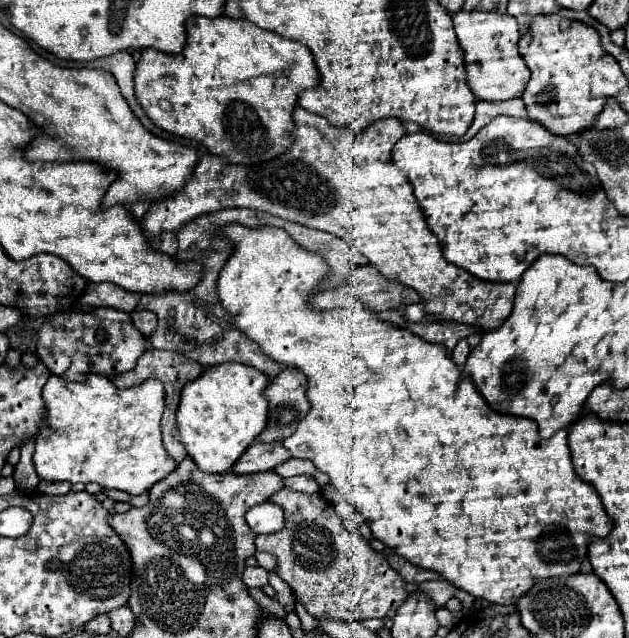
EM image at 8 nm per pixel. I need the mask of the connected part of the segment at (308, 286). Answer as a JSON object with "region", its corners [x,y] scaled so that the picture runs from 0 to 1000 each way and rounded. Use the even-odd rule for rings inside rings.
{"region":[[[364,353],[355,368],[370,378],[374,393],[361,406],[358,418],[348,428],[348,444],[345,444],[345,462],[351,478],[361,484],[361,491],[370,497],[374,509],[380,519],[396,525],[415,550],[424,550],[431,563],[440,569],[453,569],[463,575],[479,578],[488,594],[491,594],[491,629],[494,629],[494,644],[488,654],[472,666],[472,676],[453,688],[453,701],[463,710],[463,716],[472,719],[491,719],[501,726],[507,738],[526,748],[526,760],[539,770],[548,773],[552,782],[558,782],[574,807],[583,813],[590,835],[596,845],[603,845],[612,857],[625,861],[634,873],[644,879],[698,898],[707,911],[720,914],[727,923],[736,923],[749,929],[755,939],[771,939],[777,945],[790,948],[819,948],[825,936],[831,936],[857,908],[866,904],[889,904],[889,901],[914,901],[924,892],[924,879],[933,873],[933,854],[940,845],[965,842],[971,835],[975,817],[962,804],[959,788],[943,766],[943,760],[930,757],[927,751],[917,748],[911,726],[908,726],[908,710],[905,710],[905,694],[901,694],[901,672],[886,676],[876,688],[860,688],[854,676],[854,663],[835,654],[816,654],[816,650],[793,650],[787,647],[771,625],[758,616],[758,610],[749,603],[749,594],[733,597],[733,585],[727,572],[717,566],[711,544],[704,541],[688,541],[676,538],[663,525],[657,525],[647,516],[631,516],[618,506],[603,503],[593,487],[574,484],[574,487],[548,487],[548,484],[529,484],[529,487],[514,487],[504,491],[491,481],[494,469],[494,453],[507,447],[514,431],[520,434],[520,412],[494,397],[475,387],[450,359],[437,356],[412,356],[412,359],[390,359],[386,353]]]}

